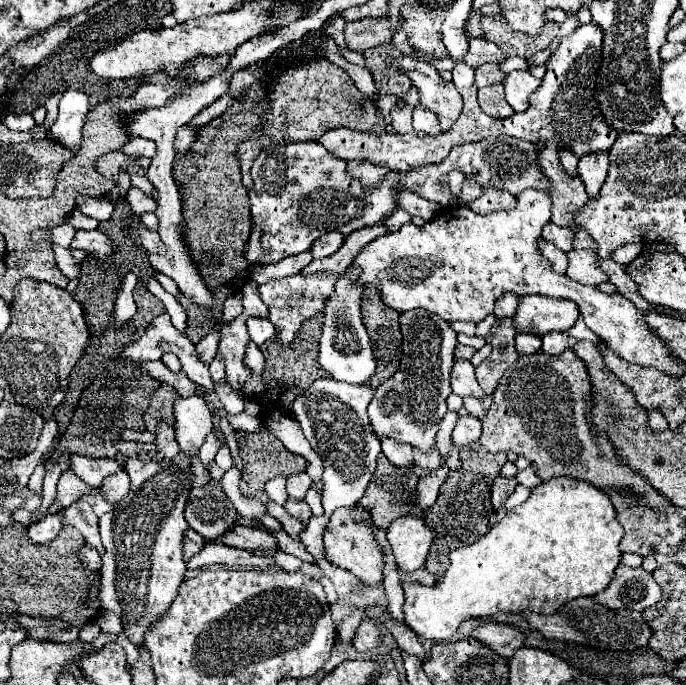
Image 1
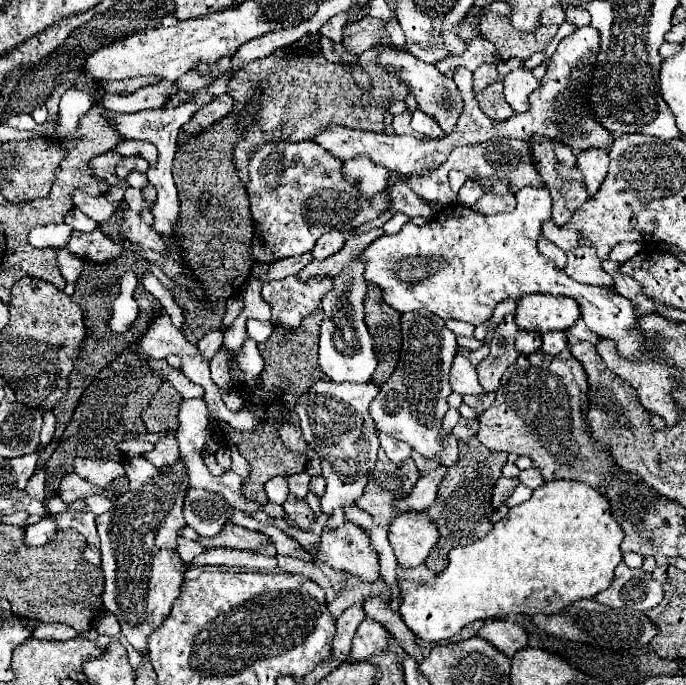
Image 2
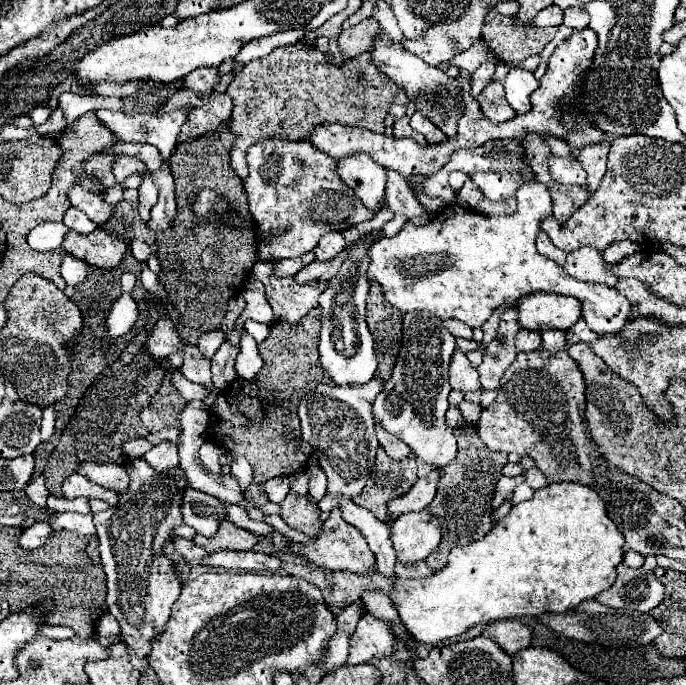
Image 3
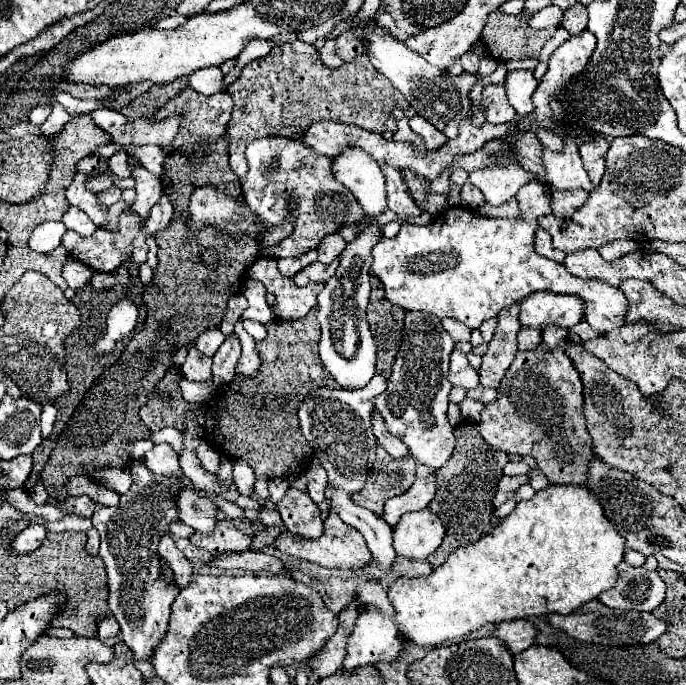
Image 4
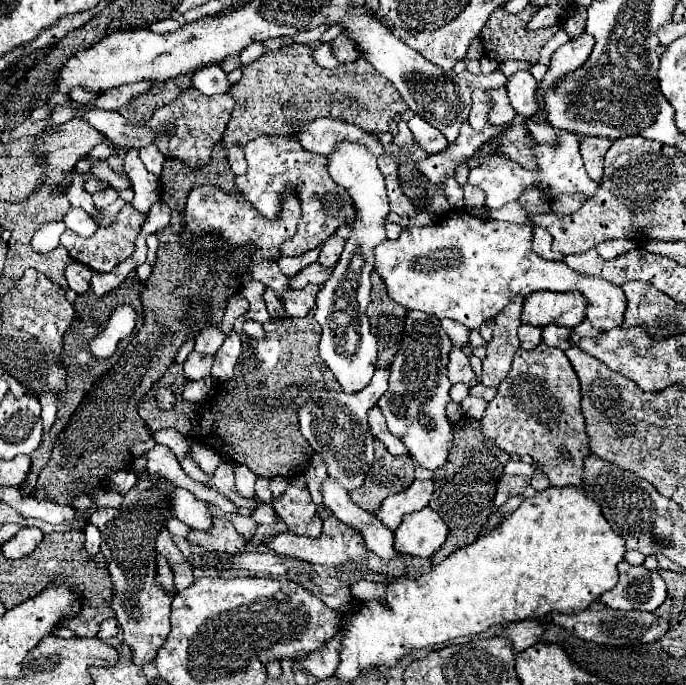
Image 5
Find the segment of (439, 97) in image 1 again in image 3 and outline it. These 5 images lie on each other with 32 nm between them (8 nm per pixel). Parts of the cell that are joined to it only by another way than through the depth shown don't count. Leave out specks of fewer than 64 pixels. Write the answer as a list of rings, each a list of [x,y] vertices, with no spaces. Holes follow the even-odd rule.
[[[378,38],[374,42],[372,60],[386,76],[392,76],[392,80],[396,84],[400,84],[400,88],[408,94],[408,98],[414,96],[418,112],[428,116],[446,136],[456,134],[456,124],[458,124],[460,116],[464,114],[464,100],[462,100],[462,92],[460,92],[456,78],[450,78],[436,66],[426,64],[424,60],[420,60],[418,56],[408,52],[402,44],[392,44],[382,38]]]

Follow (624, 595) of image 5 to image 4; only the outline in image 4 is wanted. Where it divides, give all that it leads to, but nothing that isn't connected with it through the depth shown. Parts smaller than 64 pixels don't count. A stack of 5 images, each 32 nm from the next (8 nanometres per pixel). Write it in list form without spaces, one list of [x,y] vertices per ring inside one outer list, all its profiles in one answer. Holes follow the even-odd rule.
[[[626,562],[618,564],[618,580],[616,586],[602,592],[598,596],[598,600],[602,604],[606,604],[608,608],[620,608],[620,610],[640,610],[640,612],[652,612],[662,600],[664,600],[664,592],[666,586],[660,580],[660,576],[656,572],[648,572],[646,568],[632,568]]]

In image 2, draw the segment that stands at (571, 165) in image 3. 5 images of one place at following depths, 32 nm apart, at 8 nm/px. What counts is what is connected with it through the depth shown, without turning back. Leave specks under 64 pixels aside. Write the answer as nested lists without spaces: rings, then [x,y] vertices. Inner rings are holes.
[[[558,162],[556,168],[558,168],[558,172],[562,174],[564,180],[582,180],[582,174],[580,174],[580,170],[576,166],[570,168],[570,166],[564,166],[562,162]]]

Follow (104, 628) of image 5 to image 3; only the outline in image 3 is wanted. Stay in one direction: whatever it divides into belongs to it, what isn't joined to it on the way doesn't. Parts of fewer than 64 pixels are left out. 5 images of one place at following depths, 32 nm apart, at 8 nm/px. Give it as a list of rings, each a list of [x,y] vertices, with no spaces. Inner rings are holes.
[[[104,614],[96,626],[96,632],[100,636],[108,636],[108,638],[116,638],[120,636],[120,626],[116,622],[116,618],[112,614]]]

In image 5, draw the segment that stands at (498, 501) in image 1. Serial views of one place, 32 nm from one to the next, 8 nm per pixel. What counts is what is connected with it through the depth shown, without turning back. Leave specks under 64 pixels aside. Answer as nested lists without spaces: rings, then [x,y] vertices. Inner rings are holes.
[[[502,476],[502,480],[498,482],[498,492],[494,498],[494,506],[500,508],[510,496],[516,496],[522,492],[524,486],[530,484],[530,478],[526,476]]]

